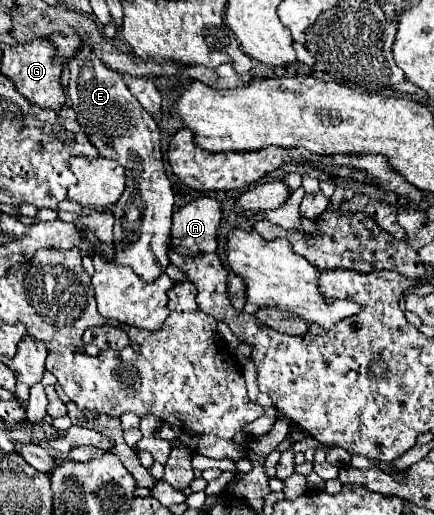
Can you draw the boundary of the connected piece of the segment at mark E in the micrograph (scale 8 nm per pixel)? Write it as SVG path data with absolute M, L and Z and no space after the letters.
M82 47L66 67L70 69L68 97L78 115L78 123L82 123L88 139L102 157L126 167L126 189L114 207L114 261L132 267L144 281L154 281L170 263L166 251L174 209L174 193L162 165L156 119L130 93L124 77L106 67L90 47Z

